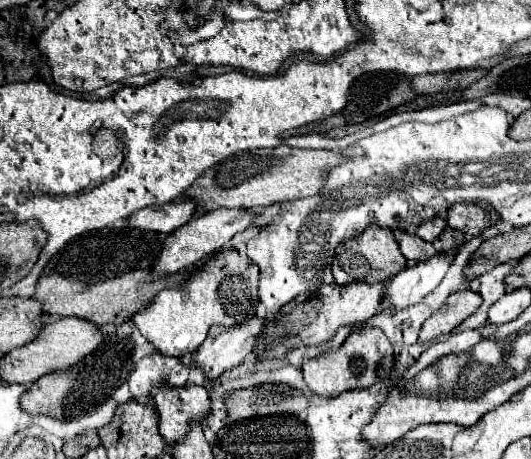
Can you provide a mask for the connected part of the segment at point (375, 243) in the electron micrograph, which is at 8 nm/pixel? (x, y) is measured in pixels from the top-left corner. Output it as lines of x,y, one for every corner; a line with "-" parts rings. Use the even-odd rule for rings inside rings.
371,216
371,226
361,236
357,236
353,240
347,240
347,242
337,246
331,268
333,268
335,282
339,286
353,284
355,280
365,280
367,284
377,284
377,282
387,282
397,272
403,272
403,268
407,268
407,260
399,252
399,244
397,244
393,232
377,226
373,216

